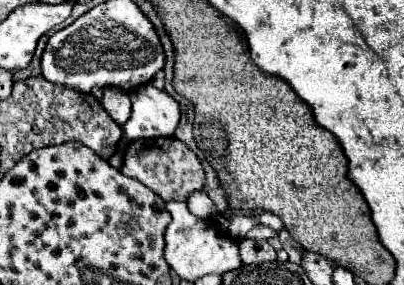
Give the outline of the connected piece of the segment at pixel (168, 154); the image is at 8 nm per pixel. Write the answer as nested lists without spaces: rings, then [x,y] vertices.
[[[152,139],[152,141],[132,141],[126,155],[124,165],[120,169],[126,177],[138,179],[148,189],[152,189],[164,201],[186,201],[192,191],[200,191],[204,187],[204,171],[196,155],[180,141],[180,139]]]

